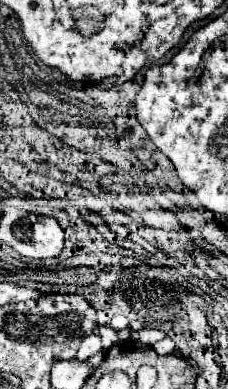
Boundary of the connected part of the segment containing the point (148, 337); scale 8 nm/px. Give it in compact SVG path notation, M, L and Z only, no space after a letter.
M144 328L140 331L132 331L131 340L134 342L142 342L148 346L152 346L158 340L162 340L166 334L159 329Z

